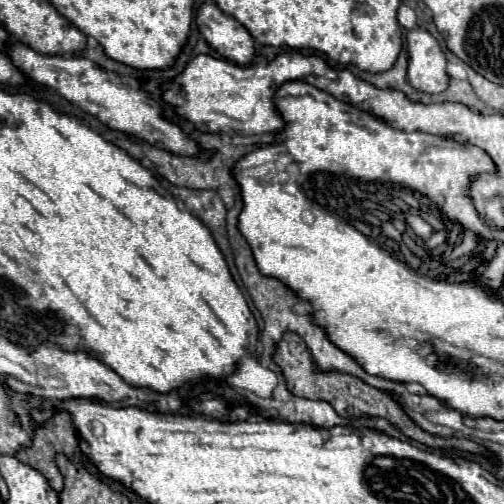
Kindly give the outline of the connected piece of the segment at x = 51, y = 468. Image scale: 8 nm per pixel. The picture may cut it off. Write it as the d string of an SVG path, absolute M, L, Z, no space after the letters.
M61 412L45 422L41 428L33 430L33 442L29 448L23 448L17 454L19 462L25 462L33 470L41 472L49 486L61 494L63 476L55 464L57 454L65 454L69 460L75 460L79 454L79 440L71 424L71 416Z

